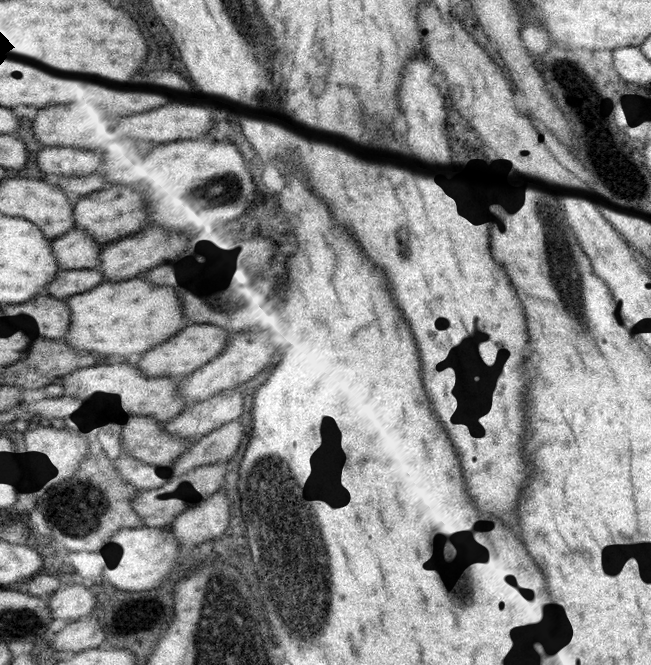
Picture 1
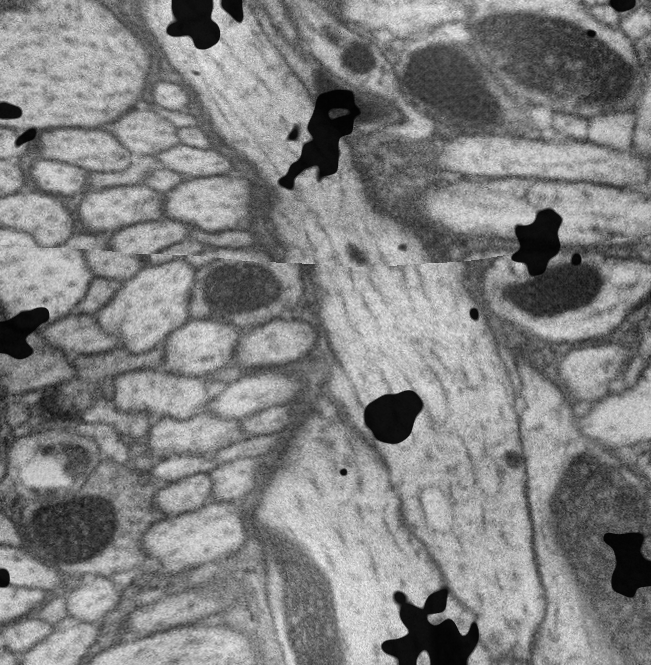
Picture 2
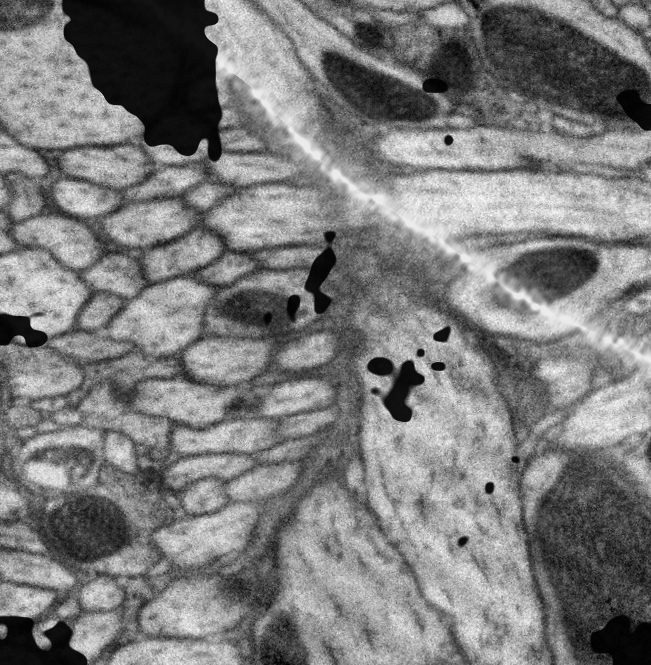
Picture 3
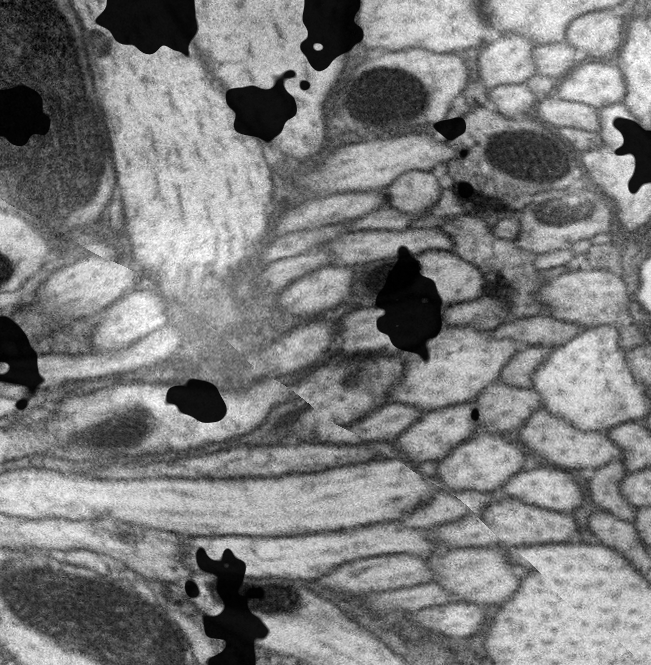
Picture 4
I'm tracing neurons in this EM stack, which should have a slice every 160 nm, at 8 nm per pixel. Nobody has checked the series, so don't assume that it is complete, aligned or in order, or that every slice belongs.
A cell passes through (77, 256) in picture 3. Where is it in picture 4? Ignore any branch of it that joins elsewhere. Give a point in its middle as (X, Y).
(558, 439)

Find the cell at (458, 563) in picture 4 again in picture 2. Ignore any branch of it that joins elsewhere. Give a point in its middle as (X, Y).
(142, 133)

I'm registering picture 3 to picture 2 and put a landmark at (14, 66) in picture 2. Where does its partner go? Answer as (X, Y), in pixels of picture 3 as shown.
(15, 84)

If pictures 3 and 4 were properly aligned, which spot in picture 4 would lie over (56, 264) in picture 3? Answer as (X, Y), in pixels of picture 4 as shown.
(593, 411)

